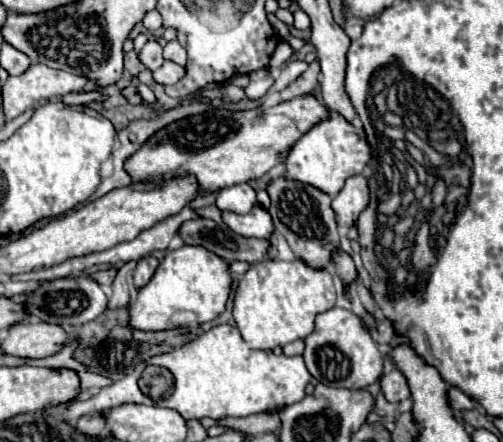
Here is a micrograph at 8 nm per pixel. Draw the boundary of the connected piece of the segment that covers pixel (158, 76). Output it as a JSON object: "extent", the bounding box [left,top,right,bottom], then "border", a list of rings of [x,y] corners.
{"extent":[153,61,185,85],"border":[[[165,61],[159,69],[153,71],[153,79],[159,83],[159,85],[173,85],[177,83],[181,77],[185,75],[185,67],[173,63],[173,61]]]}

